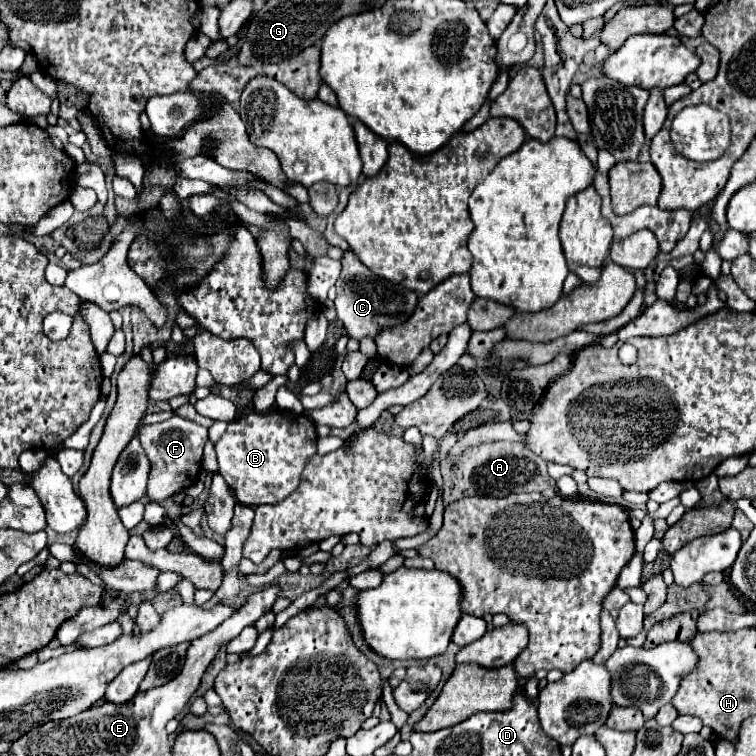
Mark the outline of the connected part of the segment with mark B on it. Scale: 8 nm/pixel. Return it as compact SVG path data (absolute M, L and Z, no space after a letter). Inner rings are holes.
M270 409L268 413L240 413L228 423L226 433L216 443L220 475L226 479L238 503L256 507L286 499L300 483L300 475L316 453L316 425L304 413Z

